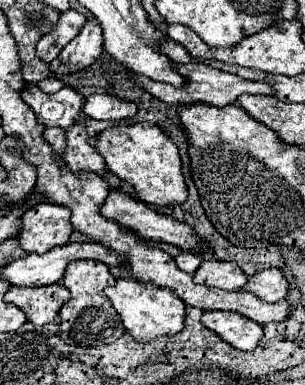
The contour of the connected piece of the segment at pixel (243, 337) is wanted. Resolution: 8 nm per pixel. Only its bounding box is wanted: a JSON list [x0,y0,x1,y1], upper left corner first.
[202,312,262,350]

